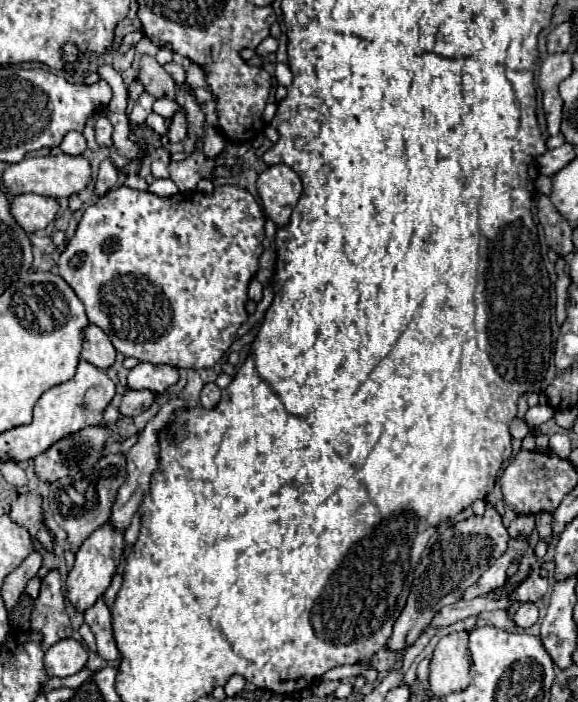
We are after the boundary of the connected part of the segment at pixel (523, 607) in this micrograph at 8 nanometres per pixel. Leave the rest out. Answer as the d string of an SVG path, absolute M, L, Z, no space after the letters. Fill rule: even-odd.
M524 602L520 604L520 608L516 610L516 614L512 616L512 620L516 622L516 626L520 628L530 628L532 624L536 624L538 620L538 608L532 602Z

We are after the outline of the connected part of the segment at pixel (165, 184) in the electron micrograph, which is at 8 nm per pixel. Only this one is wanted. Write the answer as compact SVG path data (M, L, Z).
M164 178L164 180L154 180L148 190L158 196L174 196L178 192L178 186L170 178Z

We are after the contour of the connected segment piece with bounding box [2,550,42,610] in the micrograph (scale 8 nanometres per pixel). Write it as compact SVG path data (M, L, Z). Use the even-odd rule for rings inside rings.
M34 550L10 576L6 576L4 586L2 586L2 598L4 598L6 610L12 610L16 606L28 580L38 572L40 566L42 566L42 552Z

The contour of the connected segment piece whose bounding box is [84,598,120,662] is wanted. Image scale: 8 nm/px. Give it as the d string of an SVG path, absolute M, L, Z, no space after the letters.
M102 598L84 612L84 622L90 626L90 630L96 638L100 658L104 658L108 662L118 660L120 652L118 652L118 648L114 644L114 636L112 636L112 616Z

